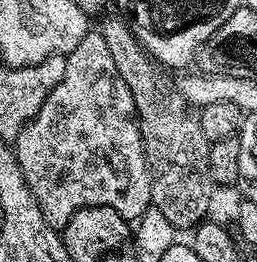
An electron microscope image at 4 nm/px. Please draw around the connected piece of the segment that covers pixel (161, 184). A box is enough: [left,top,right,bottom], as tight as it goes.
[99,16,213,229]

